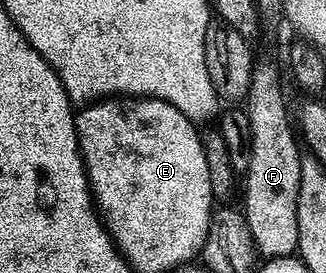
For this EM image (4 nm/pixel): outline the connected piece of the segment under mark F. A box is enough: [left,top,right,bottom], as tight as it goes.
[241,58,301,256]

